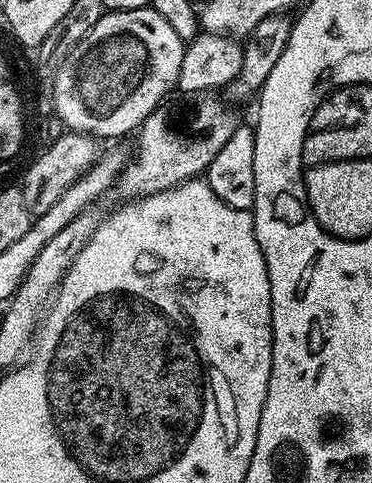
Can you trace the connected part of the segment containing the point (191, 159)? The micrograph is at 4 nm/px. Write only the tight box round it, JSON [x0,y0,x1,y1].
[120,96,242,200]

